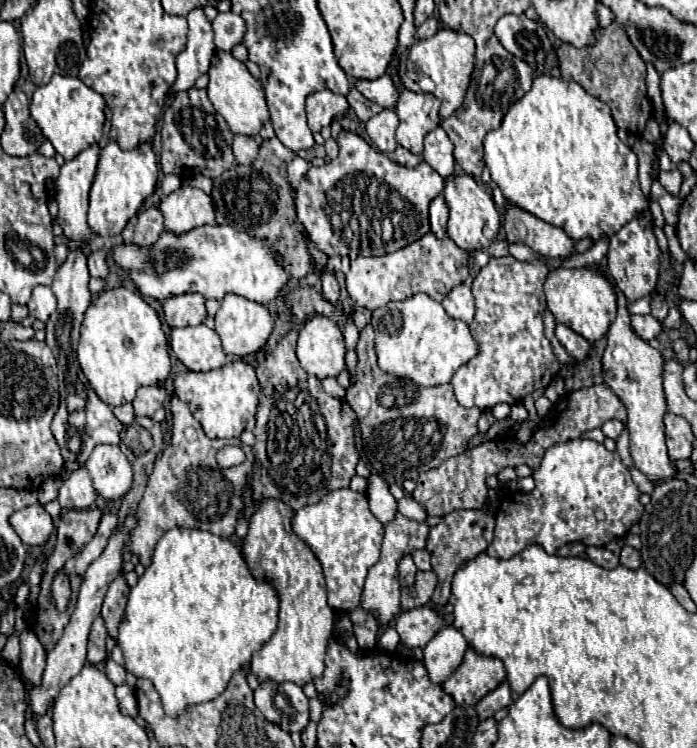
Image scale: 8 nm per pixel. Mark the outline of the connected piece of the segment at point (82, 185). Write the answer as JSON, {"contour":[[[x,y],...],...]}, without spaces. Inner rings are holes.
{"contour":[[[98,144],[88,146],[82,150],[74,160],[64,162],[60,168],[60,176],[56,178],[56,202],[58,202],[58,222],[64,228],[64,236],[68,236],[72,242],[70,246],[84,246],[86,238],[92,234],[88,222],[86,222],[86,212],[88,212],[88,192],[94,182],[96,170],[98,170],[98,160],[100,160],[102,148]]]}

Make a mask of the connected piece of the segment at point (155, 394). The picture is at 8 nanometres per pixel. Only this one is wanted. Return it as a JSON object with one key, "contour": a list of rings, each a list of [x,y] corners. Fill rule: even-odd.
{"contour":[[[144,386],[138,388],[134,398],[136,416],[152,416],[166,400],[166,390],[162,386]]]}

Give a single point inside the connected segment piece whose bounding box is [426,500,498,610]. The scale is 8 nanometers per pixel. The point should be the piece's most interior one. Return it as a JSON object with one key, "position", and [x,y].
{"position":[464,534]}

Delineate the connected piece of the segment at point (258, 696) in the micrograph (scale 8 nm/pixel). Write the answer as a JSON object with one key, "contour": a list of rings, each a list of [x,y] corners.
{"contour":[[[264,680],[254,690],[254,704],[266,720],[282,726],[286,732],[302,732],[310,712],[308,698],[298,684]]]}

